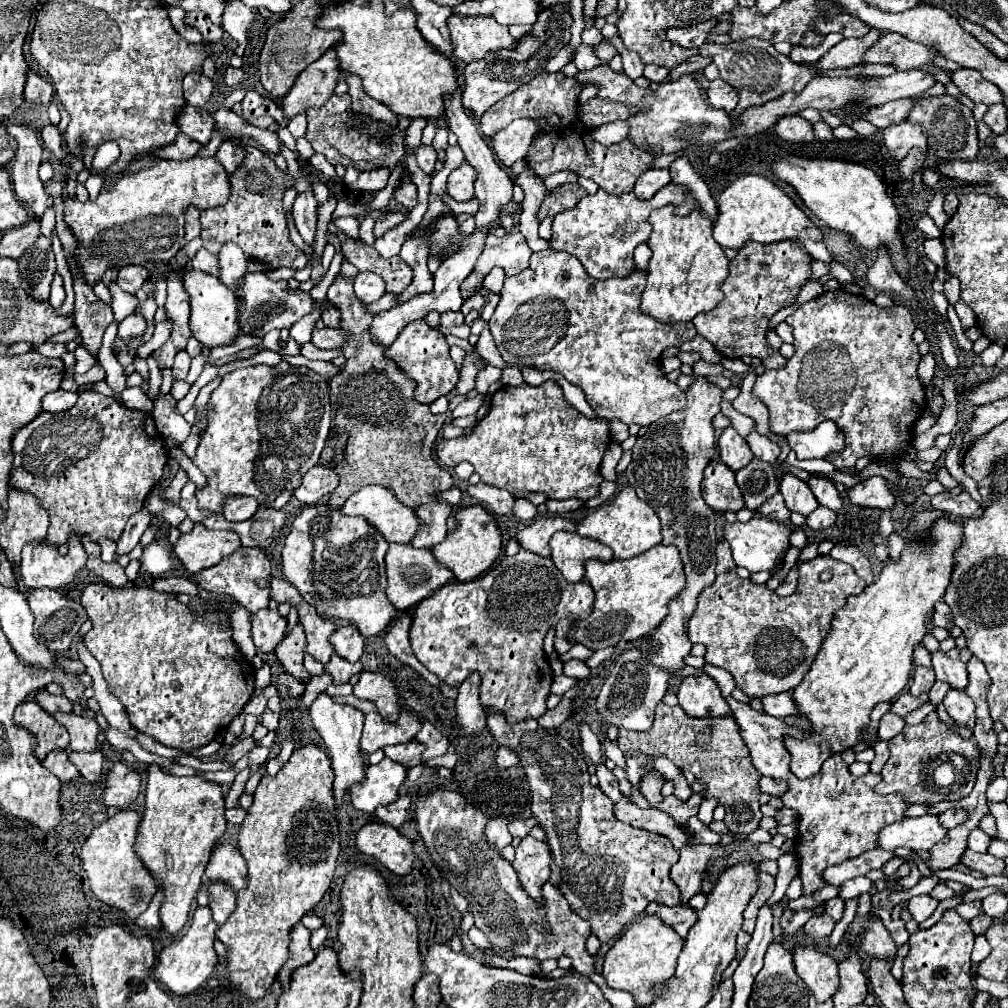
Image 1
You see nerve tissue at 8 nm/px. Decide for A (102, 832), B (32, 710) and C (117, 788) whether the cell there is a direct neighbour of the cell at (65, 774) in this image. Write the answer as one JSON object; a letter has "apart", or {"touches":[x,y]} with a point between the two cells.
{"A":"apart","B":{"touches":[54,751]},"C":"apart"}

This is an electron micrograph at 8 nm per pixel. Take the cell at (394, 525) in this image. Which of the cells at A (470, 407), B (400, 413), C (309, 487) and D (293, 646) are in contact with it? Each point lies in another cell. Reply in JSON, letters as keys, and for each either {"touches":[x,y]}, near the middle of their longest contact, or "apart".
{"A":"apart","B":{"touches":[385,488]},"C":"apart","D":"apart"}

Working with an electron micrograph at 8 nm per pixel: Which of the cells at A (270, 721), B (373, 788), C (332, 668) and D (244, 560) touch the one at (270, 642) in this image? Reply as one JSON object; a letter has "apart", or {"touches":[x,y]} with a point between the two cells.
{"A":"apart","B":"apart","C":"apart","D":{"touches":[259,610]}}

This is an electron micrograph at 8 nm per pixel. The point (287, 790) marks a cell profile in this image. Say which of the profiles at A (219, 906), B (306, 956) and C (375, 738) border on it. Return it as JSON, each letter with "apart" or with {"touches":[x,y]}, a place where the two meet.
{"A":{"touches":[232,910]},"B":{"touches":[287,949]},"C":"apart"}

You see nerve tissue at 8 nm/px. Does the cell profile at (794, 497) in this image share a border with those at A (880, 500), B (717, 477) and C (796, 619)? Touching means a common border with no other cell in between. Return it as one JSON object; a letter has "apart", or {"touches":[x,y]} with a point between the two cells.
{"A":"apart","B":"apart","C":"apart"}

